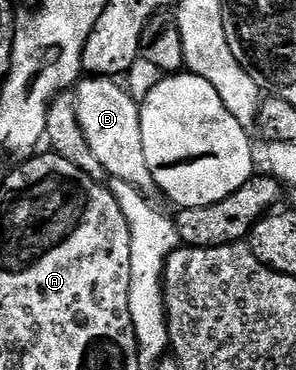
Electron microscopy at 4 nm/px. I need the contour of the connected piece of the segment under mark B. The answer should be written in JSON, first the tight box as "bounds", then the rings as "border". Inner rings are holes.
{"bounds":[74,75,156,194],"border":[[[90,75],[85,79],[77,82],[74,107],[93,155],[96,155],[103,170],[111,178],[133,185],[142,194],[152,194],[156,186],[144,163],[142,110],[139,102],[121,84],[118,86],[117,80],[97,75]]]}

